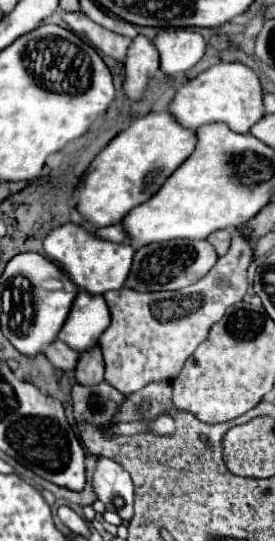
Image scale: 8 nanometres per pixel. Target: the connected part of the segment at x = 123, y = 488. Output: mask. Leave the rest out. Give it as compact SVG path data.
M98 458L98 466L92 478L92 490L106 510L116 512L122 520L130 520L134 514L134 486L130 474L110 458Z

